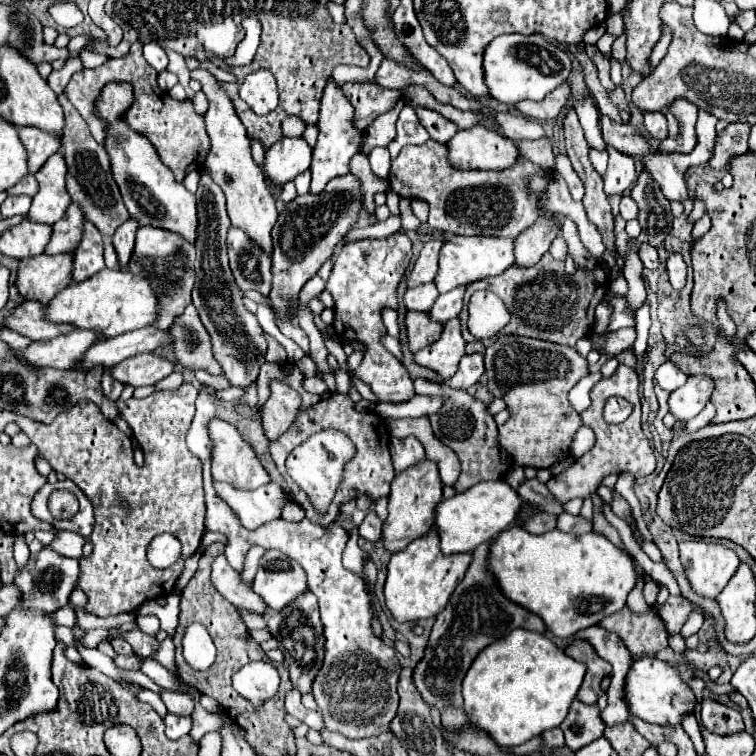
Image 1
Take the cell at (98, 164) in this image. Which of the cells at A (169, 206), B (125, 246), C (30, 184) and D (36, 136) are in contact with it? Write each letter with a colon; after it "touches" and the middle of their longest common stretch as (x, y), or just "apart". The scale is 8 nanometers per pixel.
A: touches (115, 181)
B: touches (119, 226)
C: apart
D: touches (60, 143)

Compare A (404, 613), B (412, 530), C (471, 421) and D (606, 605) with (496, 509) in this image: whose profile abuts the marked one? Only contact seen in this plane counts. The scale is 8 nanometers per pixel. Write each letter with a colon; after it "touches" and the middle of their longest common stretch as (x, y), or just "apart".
A: touches (441, 549)
B: touches (435, 512)
C: touches (480, 482)
D: touches (503, 530)

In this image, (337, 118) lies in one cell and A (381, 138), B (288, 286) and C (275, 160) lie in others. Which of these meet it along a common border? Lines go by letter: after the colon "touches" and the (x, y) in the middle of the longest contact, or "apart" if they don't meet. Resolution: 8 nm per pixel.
A: touches (361, 140)
B: touches (327, 183)
C: touches (311, 158)

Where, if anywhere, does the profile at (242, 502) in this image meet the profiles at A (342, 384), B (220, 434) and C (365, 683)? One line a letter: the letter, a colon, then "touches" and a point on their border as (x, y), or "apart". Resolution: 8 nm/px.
A: apart
B: touches (241, 488)
C: touches (237, 514)

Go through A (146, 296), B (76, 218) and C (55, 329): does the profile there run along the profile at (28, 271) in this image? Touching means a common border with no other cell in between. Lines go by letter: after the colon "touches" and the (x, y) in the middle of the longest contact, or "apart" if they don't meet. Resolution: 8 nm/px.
A: touches (59, 291)
B: touches (57, 253)
C: touches (37, 300)

